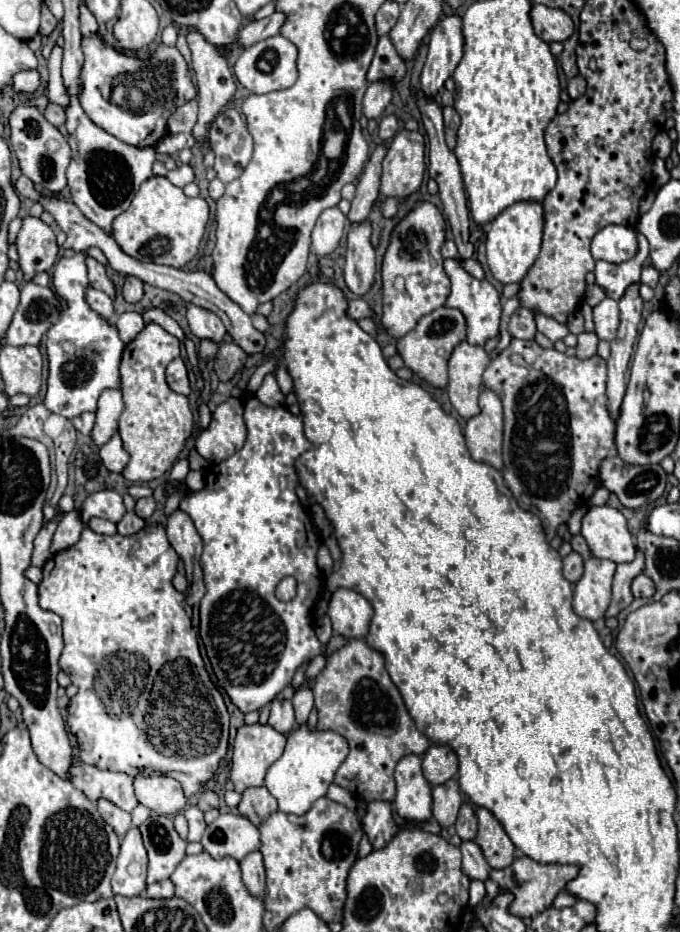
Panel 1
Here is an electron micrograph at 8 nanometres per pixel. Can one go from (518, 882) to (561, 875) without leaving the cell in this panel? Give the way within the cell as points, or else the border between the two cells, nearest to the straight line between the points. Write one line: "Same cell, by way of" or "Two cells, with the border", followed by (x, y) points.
Same cell, by way of (542, 871), (553, 874), (560, 876)

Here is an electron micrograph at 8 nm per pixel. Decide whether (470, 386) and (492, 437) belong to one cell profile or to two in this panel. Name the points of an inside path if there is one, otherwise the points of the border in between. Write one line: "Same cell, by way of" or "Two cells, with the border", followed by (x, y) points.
Two cells, with the border (464, 421), (480, 413), (479, 395), (481, 389), (484, 388)

